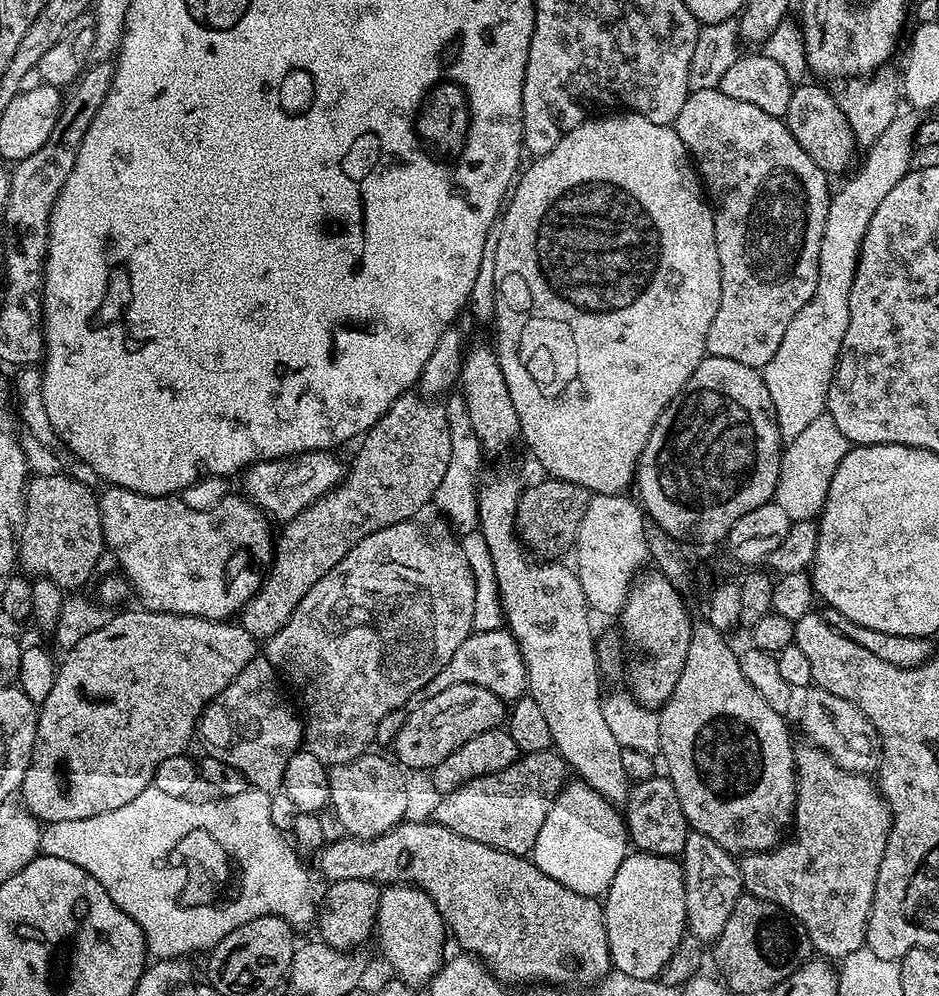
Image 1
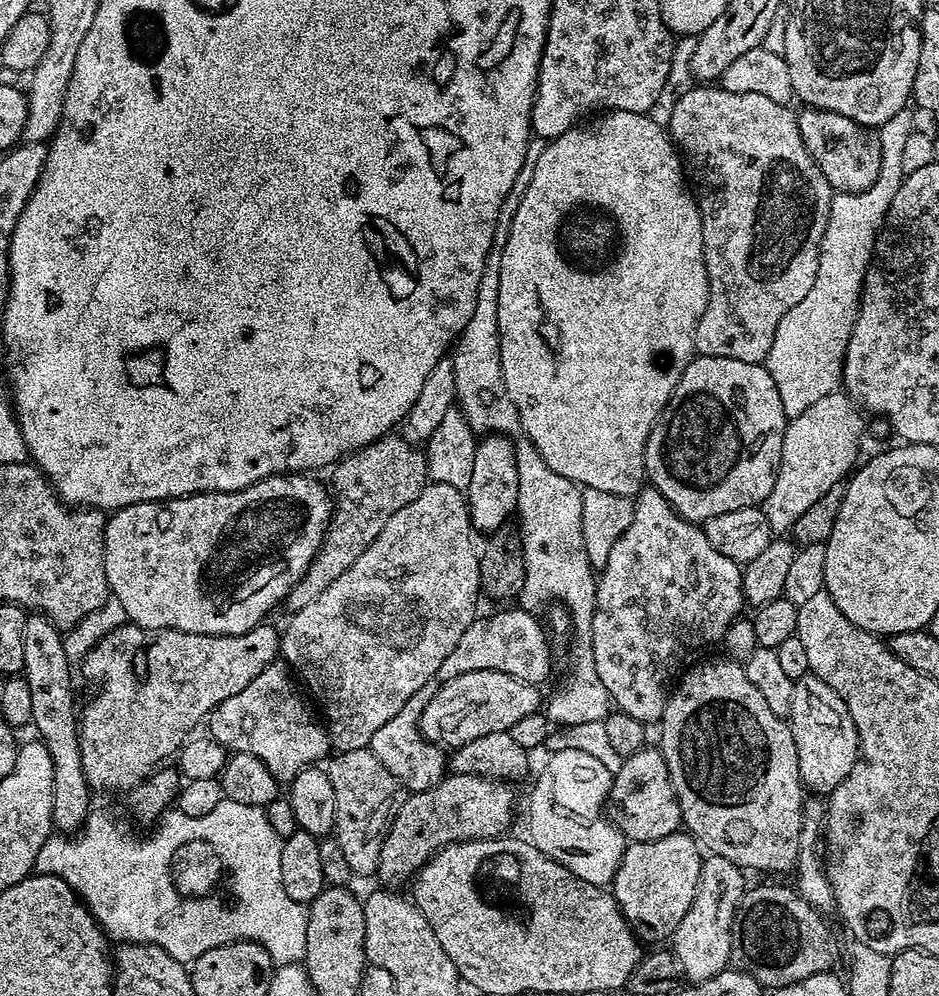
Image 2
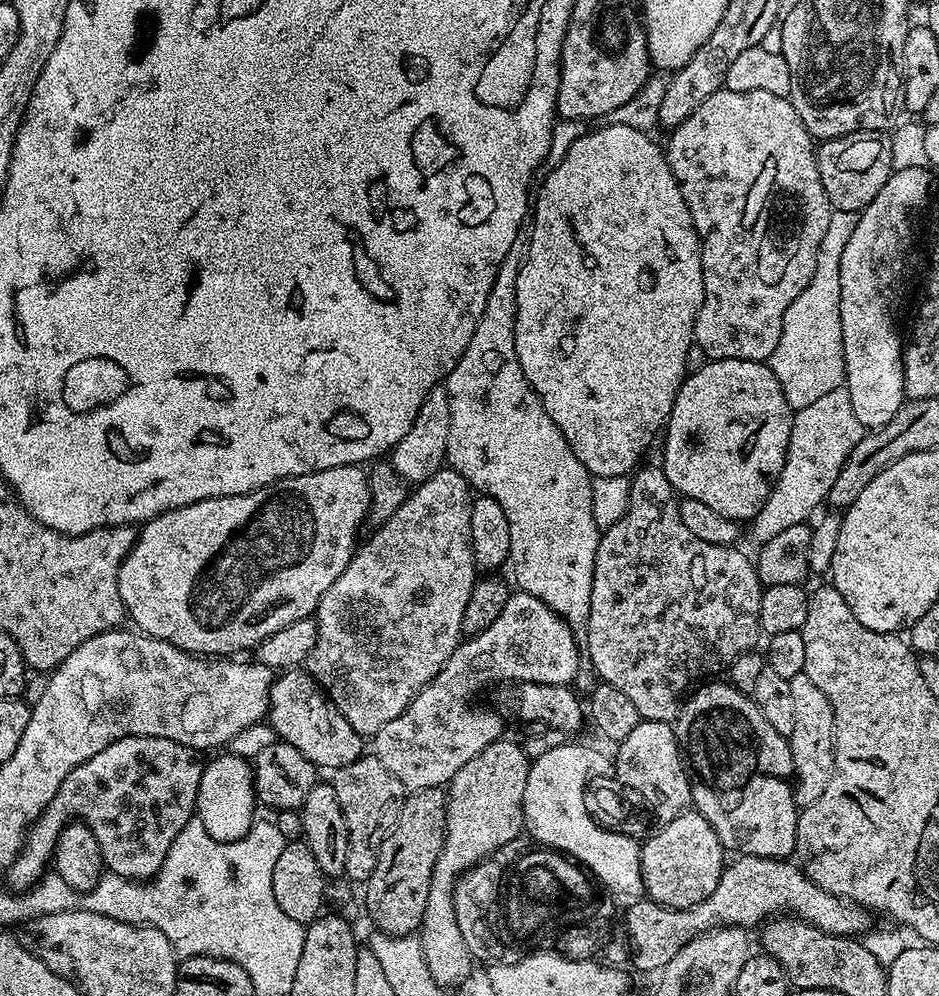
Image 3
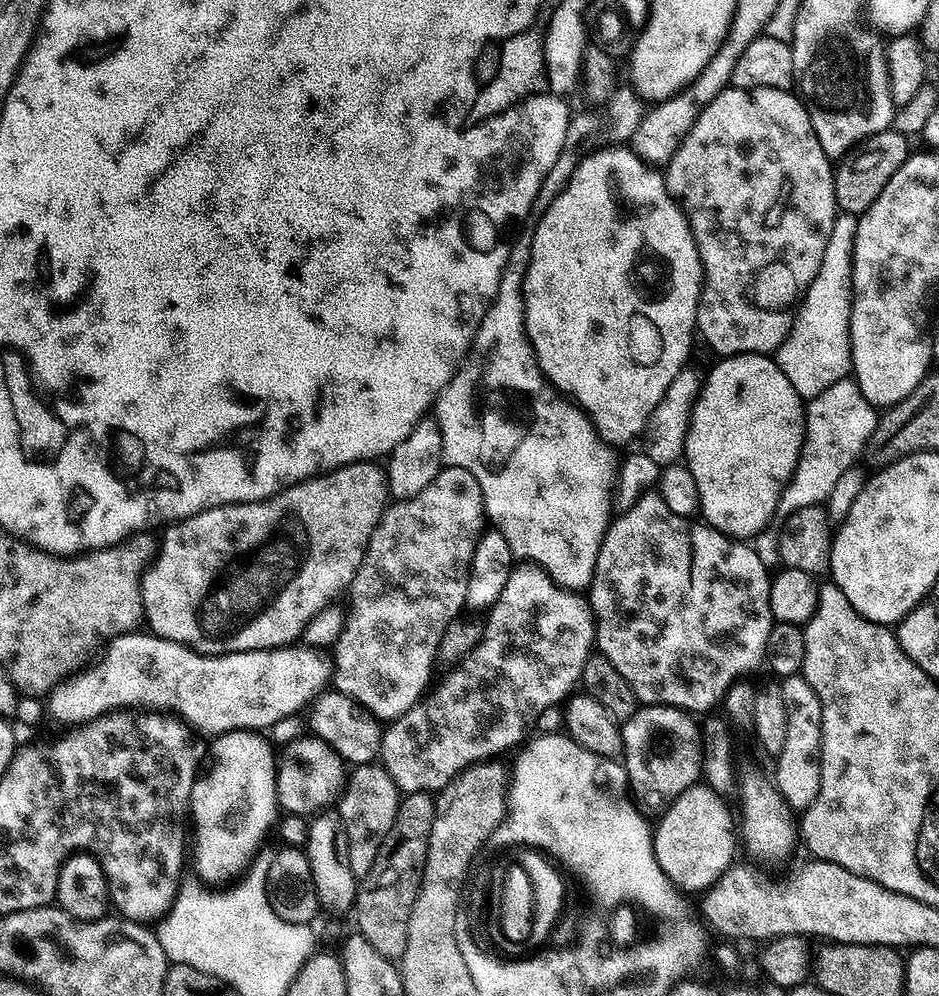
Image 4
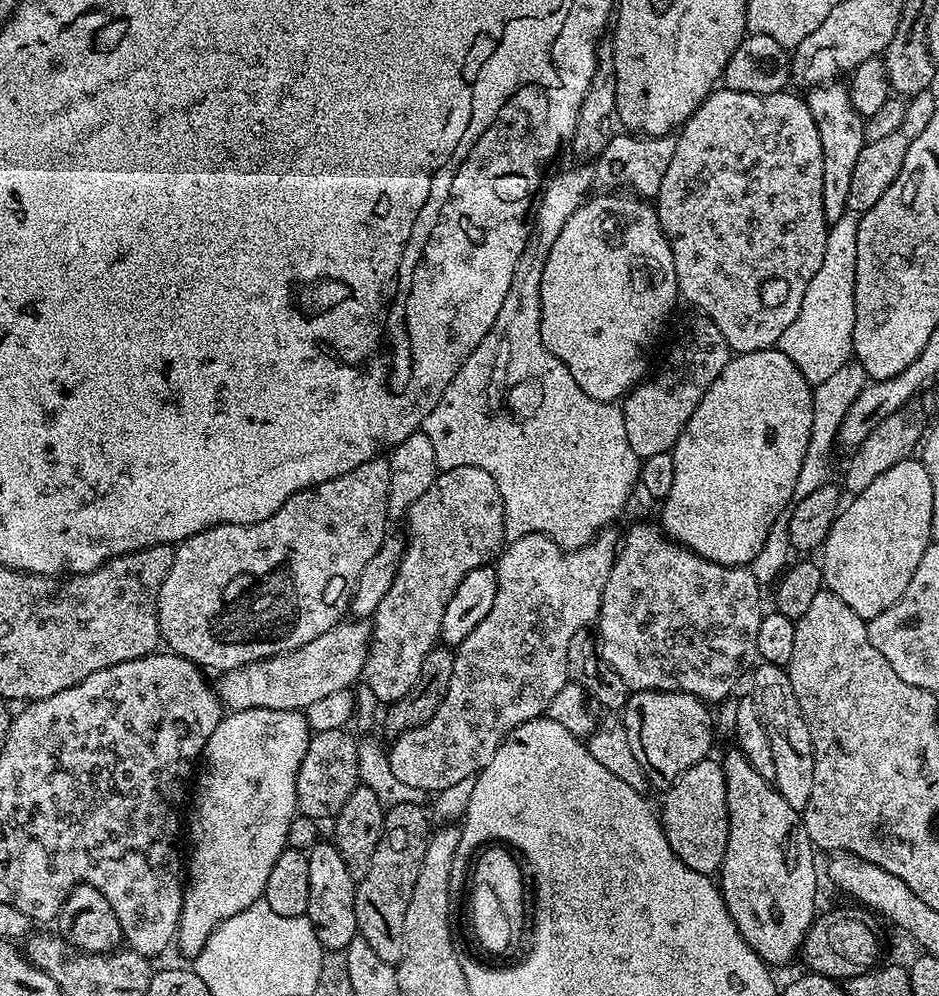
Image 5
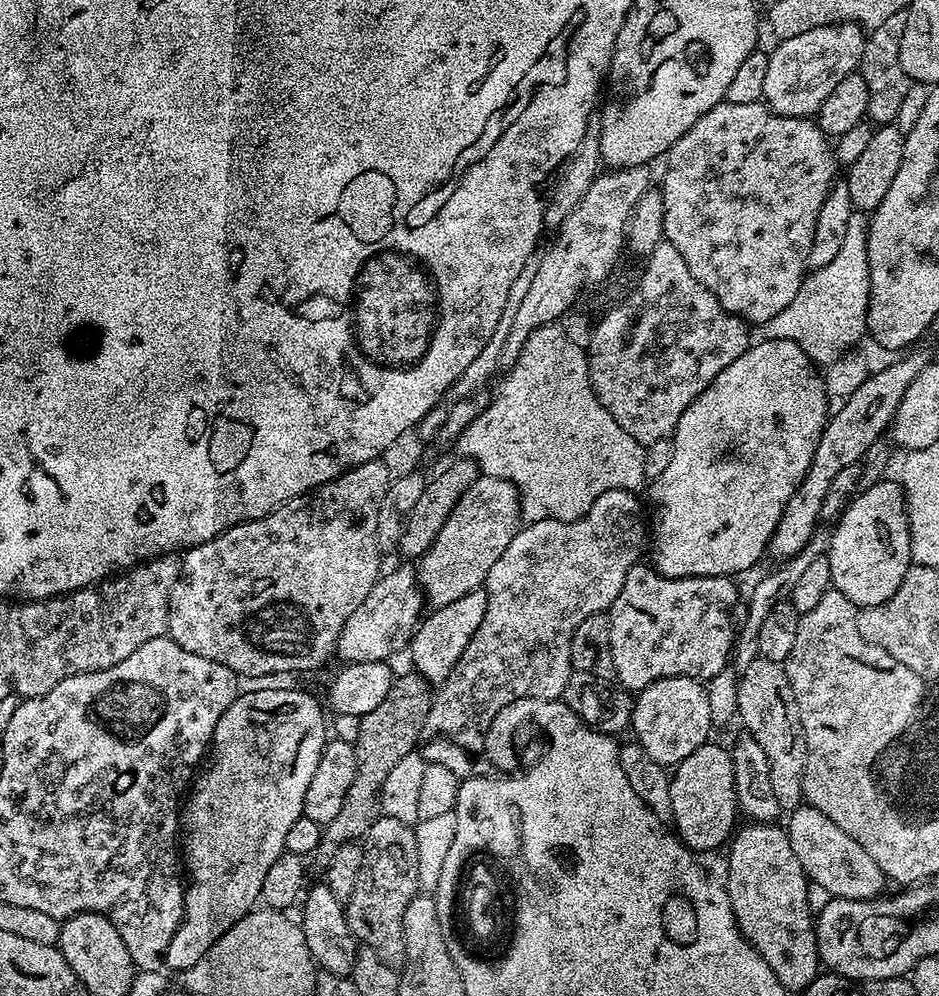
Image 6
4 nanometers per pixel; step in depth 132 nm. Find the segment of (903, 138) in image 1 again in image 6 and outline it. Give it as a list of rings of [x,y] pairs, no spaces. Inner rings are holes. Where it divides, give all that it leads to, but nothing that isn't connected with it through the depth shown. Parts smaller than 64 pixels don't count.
[[[853,214],[837,256],[827,266],[805,275],[798,294],[794,294],[794,302],[762,325],[762,332],[767,339],[785,340],[802,346],[813,364],[827,366],[846,350],[859,345],[856,343],[860,339],[865,339],[869,298],[868,220],[863,215]]]

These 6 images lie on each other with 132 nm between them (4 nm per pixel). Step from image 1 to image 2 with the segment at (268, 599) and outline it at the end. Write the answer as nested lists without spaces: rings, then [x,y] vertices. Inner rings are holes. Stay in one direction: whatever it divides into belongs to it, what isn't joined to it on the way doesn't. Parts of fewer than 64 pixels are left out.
[[[400,434],[383,436],[365,448],[348,453],[331,472],[330,492],[334,497],[334,507],[316,557],[303,578],[292,587],[286,601],[286,608],[292,614],[310,606],[310,602],[330,586],[330,582],[342,578],[342,574],[362,558],[366,546],[382,534],[382,526],[386,526],[402,506],[414,502],[430,480],[425,453]]]

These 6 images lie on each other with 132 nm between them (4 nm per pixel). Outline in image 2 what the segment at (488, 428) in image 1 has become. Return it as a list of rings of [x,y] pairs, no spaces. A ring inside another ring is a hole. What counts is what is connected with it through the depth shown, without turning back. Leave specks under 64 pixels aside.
[[[488,434],[477,443],[474,454],[474,472],[466,491],[468,516],[477,533],[491,534],[509,523],[518,502],[518,466],[516,444],[507,435]]]

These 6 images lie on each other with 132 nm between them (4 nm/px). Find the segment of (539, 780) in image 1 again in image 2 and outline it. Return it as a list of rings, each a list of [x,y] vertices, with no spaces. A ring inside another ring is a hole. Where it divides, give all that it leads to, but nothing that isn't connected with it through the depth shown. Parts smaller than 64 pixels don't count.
[[[474,774],[445,775],[430,790],[413,792],[405,795],[404,805],[398,810],[398,818],[394,818],[390,834],[382,846],[378,877],[385,889],[400,890],[404,883],[415,877],[420,867],[431,858],[435,852],[447,844],[455,844],[462,840],[491,840],[505,835],[504,832],[512,824],[512,807],[516,804],[516,796],[512,793],[513,785],[508,782],[493,780],[487,776],[475,776]]]

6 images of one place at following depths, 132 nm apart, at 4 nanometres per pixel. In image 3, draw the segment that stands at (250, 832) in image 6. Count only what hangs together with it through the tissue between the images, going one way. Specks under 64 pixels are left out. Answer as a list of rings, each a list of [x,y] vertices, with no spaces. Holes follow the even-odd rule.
[[[225,754],[204,764],[194,816],[202,822],[202,826],[206,826],[206,834],[210,834],[210,838],[240,840],[253,826],[252,811],[255,808],[258,808],[258,801],[256,787],[252,784],[252,765],[245,757]]]

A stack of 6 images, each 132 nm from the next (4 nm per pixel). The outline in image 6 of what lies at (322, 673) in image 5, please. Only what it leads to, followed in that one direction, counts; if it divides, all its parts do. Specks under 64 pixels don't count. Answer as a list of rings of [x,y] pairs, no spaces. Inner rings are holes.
[[[412,566],[404,567],[408,568],[396,568],[393,572],[385,571],[370,590],[370,594],[366,594],[366,602],[362,602],[362,606],[358,606],[358,610],[350,616],[336,643],[335,655],[341,656],[341,661],[350,664],[387,661],[392,658],[388,656],[402,651],[403,648],[405,651],[411,645],[412,633],[416,631],[426,608],[426,597],[423,588],[418,583],[417,569]]]

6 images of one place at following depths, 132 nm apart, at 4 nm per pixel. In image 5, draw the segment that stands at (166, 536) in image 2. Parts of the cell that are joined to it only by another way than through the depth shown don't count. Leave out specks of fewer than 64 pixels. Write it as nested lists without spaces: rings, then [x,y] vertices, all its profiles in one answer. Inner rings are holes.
[[[373,458],[362,462],[362,466],[350,470],[338,478],[330,478],[326,482],[314,485],[313,488],[303,488],[298,494],[291,496],[273,516],[262,522],[257,524],[219,524],[181,540],[179,544],[175,545],[174,566],[170,566],[170,574],[166,574],[158,594],[160,639],[166,645],[167,651],[186,658],[201,670],[213,668],[216,674],[223,674],[271,656],[284,656],[288,652],[298,650],[302,646],[306,646],[306,642],[314,642],[314,638],[326,634],[326,630],[341,623],[349,611],[352,592],[356,588],[358,578],[362,574],[362,570],[366,570],[366,562],[370,562],[370,558],[374,558],[374,554],[378,554],[378,550],[384,544],[385,535],[389,531],[387,495],[390,494],[390,480],[389,461],[384,458]]]

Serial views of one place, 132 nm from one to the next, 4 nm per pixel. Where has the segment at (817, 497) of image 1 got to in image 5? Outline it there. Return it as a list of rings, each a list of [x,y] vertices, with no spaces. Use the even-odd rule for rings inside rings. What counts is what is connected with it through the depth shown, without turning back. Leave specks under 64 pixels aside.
[[[849,362],[842,366],[842,370],[836,371],[826,382],[815,385],[812,393],[812,409],[814,410],[814,422],[812,423],[812,441],[806,448],[806,458],[802,460],[802,470],[798,472],[796,483],[796,500],[806,498],[806,494],[814,494],[822,485],[829,483],[828,471],[832,468],[832,444],[837,443],[842,420],[854,406],[854,400],[858,394],[862,394],[865,384],[869,383],[866,370],[858,362]]]

